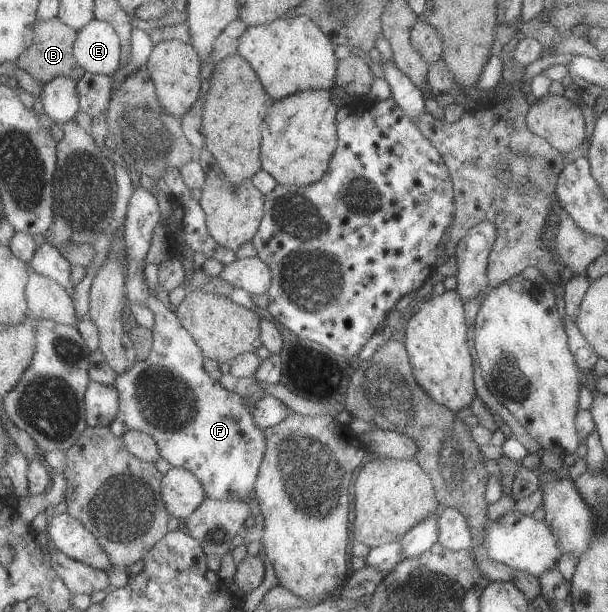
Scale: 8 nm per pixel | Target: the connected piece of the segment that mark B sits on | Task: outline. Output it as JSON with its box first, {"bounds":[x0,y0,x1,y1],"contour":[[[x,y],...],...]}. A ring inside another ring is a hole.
{"bounds":[17,16,86,84],"contour":[[[59,16],[49,20],[38,20],[36,23],[34,43],[24,49],[17,65],[42,84],[51,82],[58,76],[68,76],[80,81],[86,75],[86,70],[78,63],[74,46],[79,36],[79,30],[66,25]]]}

